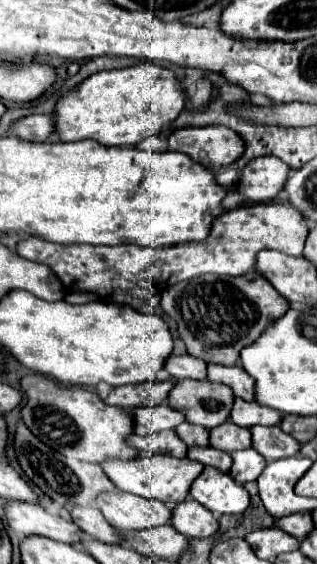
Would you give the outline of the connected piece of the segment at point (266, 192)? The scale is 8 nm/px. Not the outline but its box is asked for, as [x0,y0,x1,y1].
[237,157,291,203]

